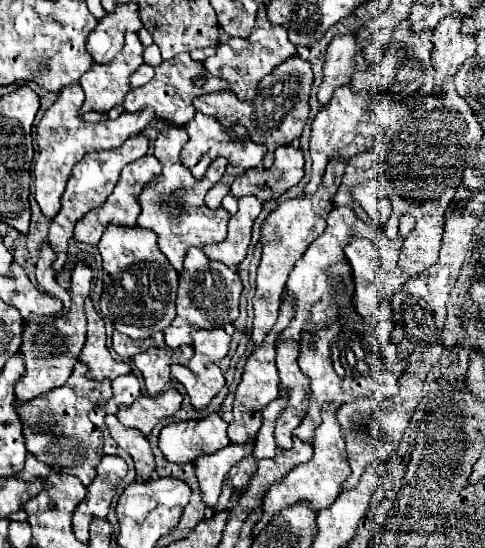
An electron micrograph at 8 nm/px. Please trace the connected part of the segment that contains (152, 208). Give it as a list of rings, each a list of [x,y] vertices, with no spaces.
[[[166,127],[158,135],[154,143],[154,157],[162,161],[162,179],[142,191],[142,213],[138,217],[140,227],[152,229],[158,235],[158,249],[166,255],[166,259],[178,273],[182,273],[184,269],[182,263],[190,247],[202,249],[208,243],[222,243],[226,239],[226,227],[230,219],[230,213],[226,209],[210,211],[204,203],[204,195],[222,179],[228,161],[222,157],[214,159],[206,177],[202,181],[196,181],[192,173],[184,165],[180,165],[180,153],[187,140],[188,135],[182,127]]]

